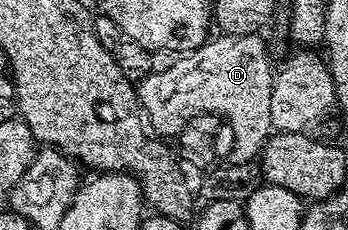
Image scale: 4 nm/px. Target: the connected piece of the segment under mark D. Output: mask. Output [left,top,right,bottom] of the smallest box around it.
[139,33,274,163]

